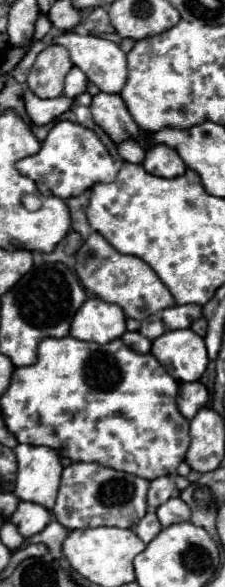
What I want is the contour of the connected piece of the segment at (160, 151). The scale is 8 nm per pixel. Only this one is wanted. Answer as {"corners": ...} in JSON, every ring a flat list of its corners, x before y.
{"corners":[[155,145,155,147,147,149,143,167,147,169,147,173,157,175,157,177,165,177,165,179,181,177,187,171,187,167,181,161,181,157,177,155,177,151,167,145]]}

